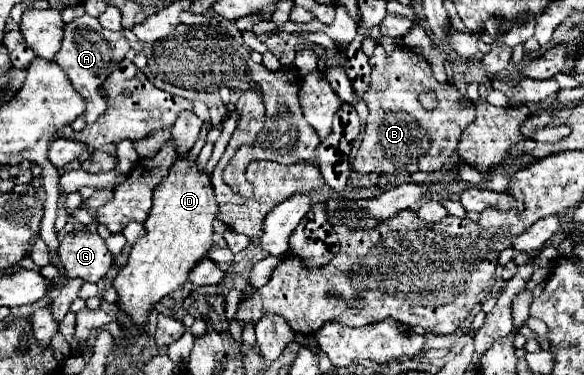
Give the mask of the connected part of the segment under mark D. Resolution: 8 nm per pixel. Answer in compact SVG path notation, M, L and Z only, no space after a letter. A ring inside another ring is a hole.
M188 157L178 159L170 167L166 181L154 191L152 211L144 221L146 235L132 245L128 263L112 283L118 293L116 305L134 321L134 325L146 325L154 305L180 289L188 281L194 265L206 257L212 247L212 223L216 213L218 205L210 177L204 171L198 171L196 165L190 169Z

